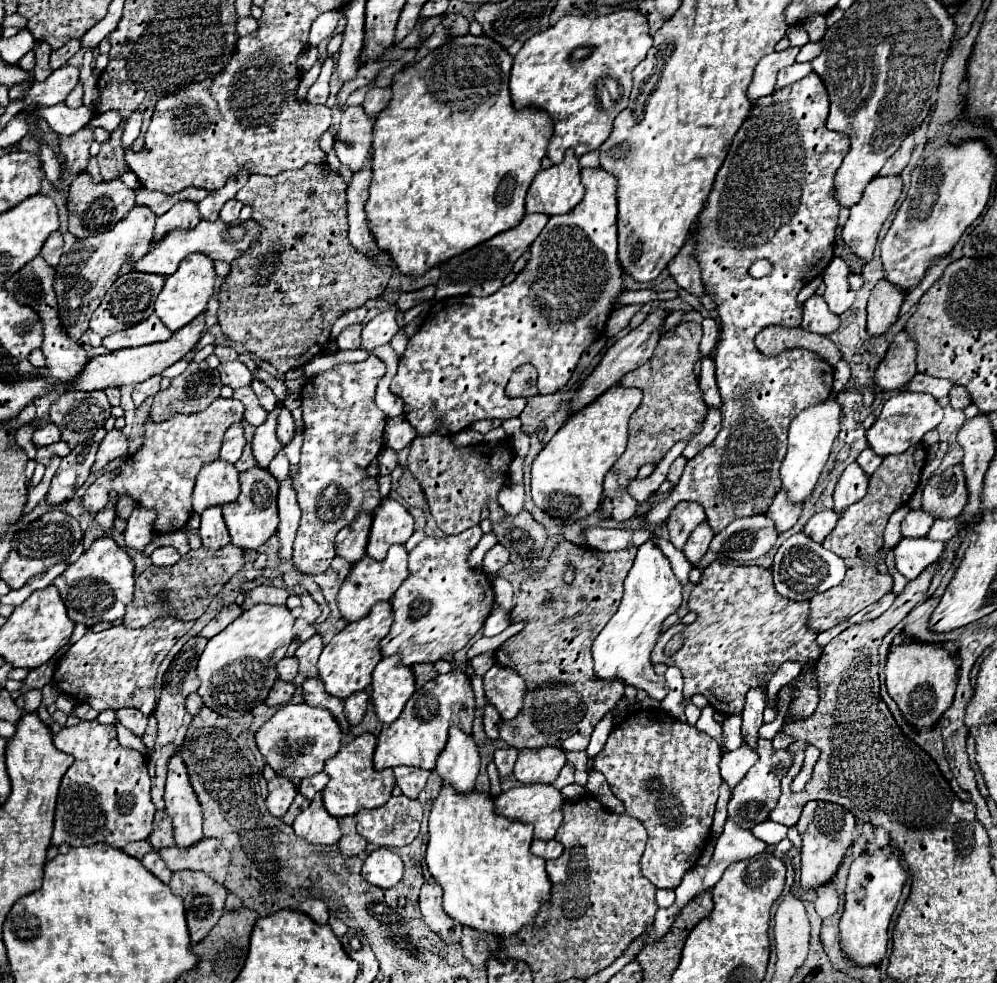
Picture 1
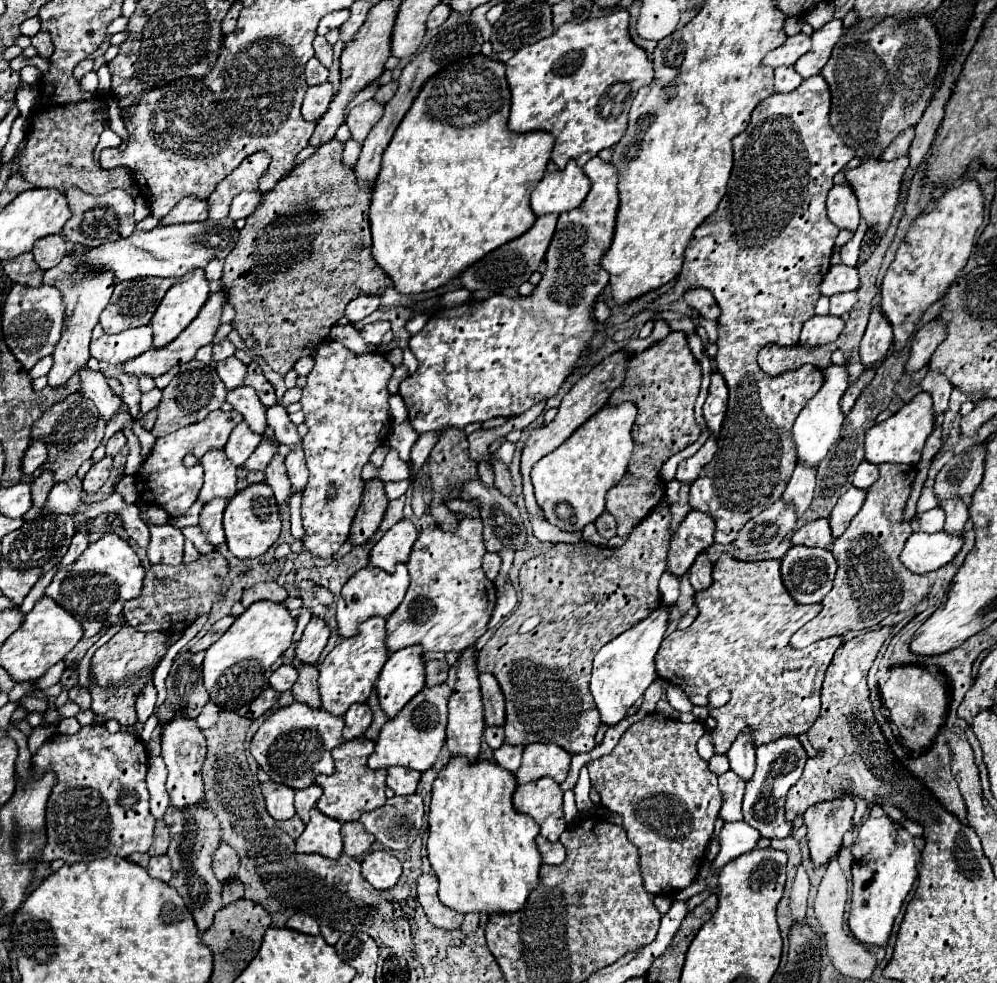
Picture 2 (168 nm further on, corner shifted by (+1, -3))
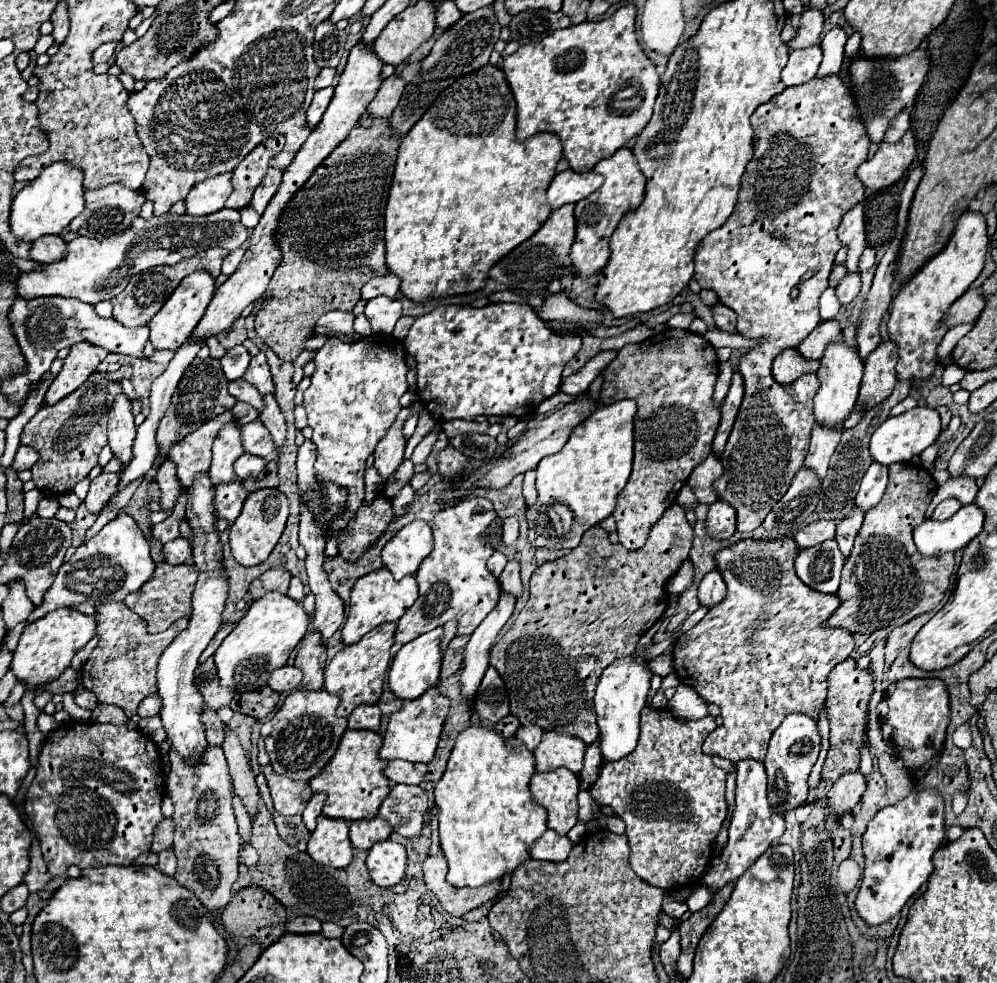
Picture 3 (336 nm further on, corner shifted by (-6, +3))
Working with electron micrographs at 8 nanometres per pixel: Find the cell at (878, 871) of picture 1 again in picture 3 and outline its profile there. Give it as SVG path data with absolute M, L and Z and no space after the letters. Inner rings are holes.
M924 789L920 793L912 793L906 799L902 799L896 805L888 805L880 809L874 819L868 823L864 835L862 835L862 849L866 857L866 867L862 873L862 885L856 897L856 911L860 919L864 919L868 925L882 925L890 921L894 915L900 913L900 909L906 905L906 901L920 889L920 885L930 877L932 873L932 855L944 841L944 801L942 795L936 789Z

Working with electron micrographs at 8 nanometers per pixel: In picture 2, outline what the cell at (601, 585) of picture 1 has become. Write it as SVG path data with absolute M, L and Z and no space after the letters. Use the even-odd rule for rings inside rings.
M669 505L653 511L639 527L631 531L631 537L623 547L609 549L597 547L585 541L577 543L557 543L547 553L541 553L519 571L521 601L505 623L493 633L487 645L479 651L477 667L479 671L489 671L501 685L505 695L505 741L509 745L529 745L529 743L555 743L569 753L585 753L595 747L595 733L599 729L599 711L595 711L589 693L589 673L593 655L617 635L625 633L629 627L645 619L651 611L661 605L659 579L667 565L667 551L671 543L671 511ZM531 615L541 615L541 623L521 635L517 633L521 623Z

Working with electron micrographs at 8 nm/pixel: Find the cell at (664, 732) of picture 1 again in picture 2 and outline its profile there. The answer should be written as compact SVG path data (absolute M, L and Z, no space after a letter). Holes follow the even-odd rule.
M651 713L633 723L615 749L587 765L591 785L599 793L601 803L623 817L623 831L639 851L639 869L643 887L653 895L671 895L695 881L703 865L705 847L713 833L713 823L721 809L721 793L717 789L717 775L709 771L707 763L697 755L697 741L705 733L699 721L681 723L665 715Z

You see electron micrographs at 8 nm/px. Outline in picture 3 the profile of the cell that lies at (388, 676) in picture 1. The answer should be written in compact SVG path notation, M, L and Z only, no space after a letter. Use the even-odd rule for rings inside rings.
M436 627L434 631L428 631L414 641L402 645L402 649L396 653L392 659L390 671L388 671L388 687L390 691L402 699L402 701L414 701L418 699L428 687L436 685L440 679L440 661L442 661L442 651L440 651L440 637L442 637L442 627Z

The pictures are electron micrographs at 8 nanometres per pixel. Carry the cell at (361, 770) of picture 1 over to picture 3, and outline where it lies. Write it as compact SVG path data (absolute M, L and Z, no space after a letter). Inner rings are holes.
M348 729L342 735L342 741L328 761L326 769L310 781L312 791L326 791L328 799L324 803L322 813L336 819L356 821L356 819L372 819L380 807L380 803L390 793L388 777L384 769L388 761L378 759L378 751L382 747L382 737L376 731L352 731Z

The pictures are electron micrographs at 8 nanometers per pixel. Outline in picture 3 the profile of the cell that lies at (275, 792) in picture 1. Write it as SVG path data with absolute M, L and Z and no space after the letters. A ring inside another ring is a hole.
M268 765L262 767L262 773L268 781L274 809L280 815L298 815L302 813L306 801L310 799L310 785L306 781L290 781L284 775L276 775Z

